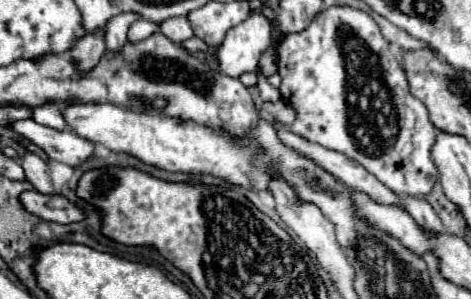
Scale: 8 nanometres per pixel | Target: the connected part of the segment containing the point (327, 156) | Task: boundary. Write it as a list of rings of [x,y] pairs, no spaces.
[[[281,123],[277,127],[277,131],[285,145],[289,145],[289,147],[297,149],[301,155],[313,159],[317,165],[321,165],[325,171],[329,171],[331,175],[341,179],[351,189],[361,189],[361,193],[369,193],[369,197],[373,197],[373,201],[385,201],[385,205],[401,205],[401,197],[395,195],[385,185],[381,185],[381,181],[377,181],[377,177],[373,177],[369,171],[365,171],[357,161],[345,157],[343,153],[335,153],[335,151],[323,149],[315,143],[309,143],[307,139],[285,129],[285,125],[281,125]]]

